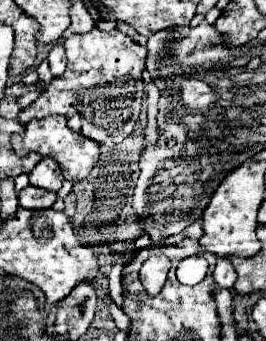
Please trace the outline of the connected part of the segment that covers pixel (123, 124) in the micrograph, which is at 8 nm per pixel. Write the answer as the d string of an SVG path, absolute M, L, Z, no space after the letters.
M93 27L89 33L81 33L81 35L71 35L63 41L65 51L67 51L67 69L61 77L55 77L47 89L37 97L37 101L33 101L29 107L25 107L17 121L25 123L31 121L33 117L45 117L45 115L63 115L67 117L67 125L69 129L83 133L85 137L97 141L99 145L105 147L115 147L117 143L121 143L127 135L133 133L135 123L139 119L141 107L143 107L143 95L145 95L145 81L143 81L143 71L145 71L145 57L147 57L147 47L131 41L125 33L121 31L111 31L105 33L97 27Z

